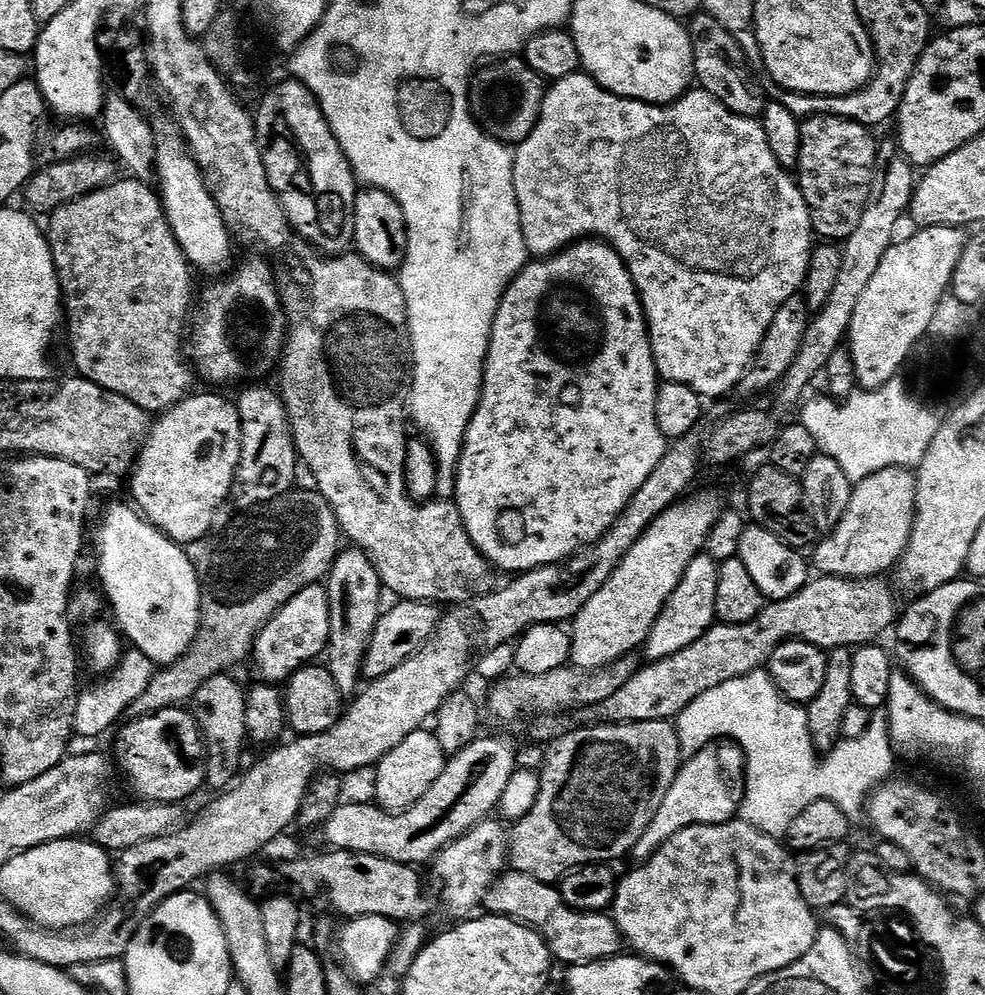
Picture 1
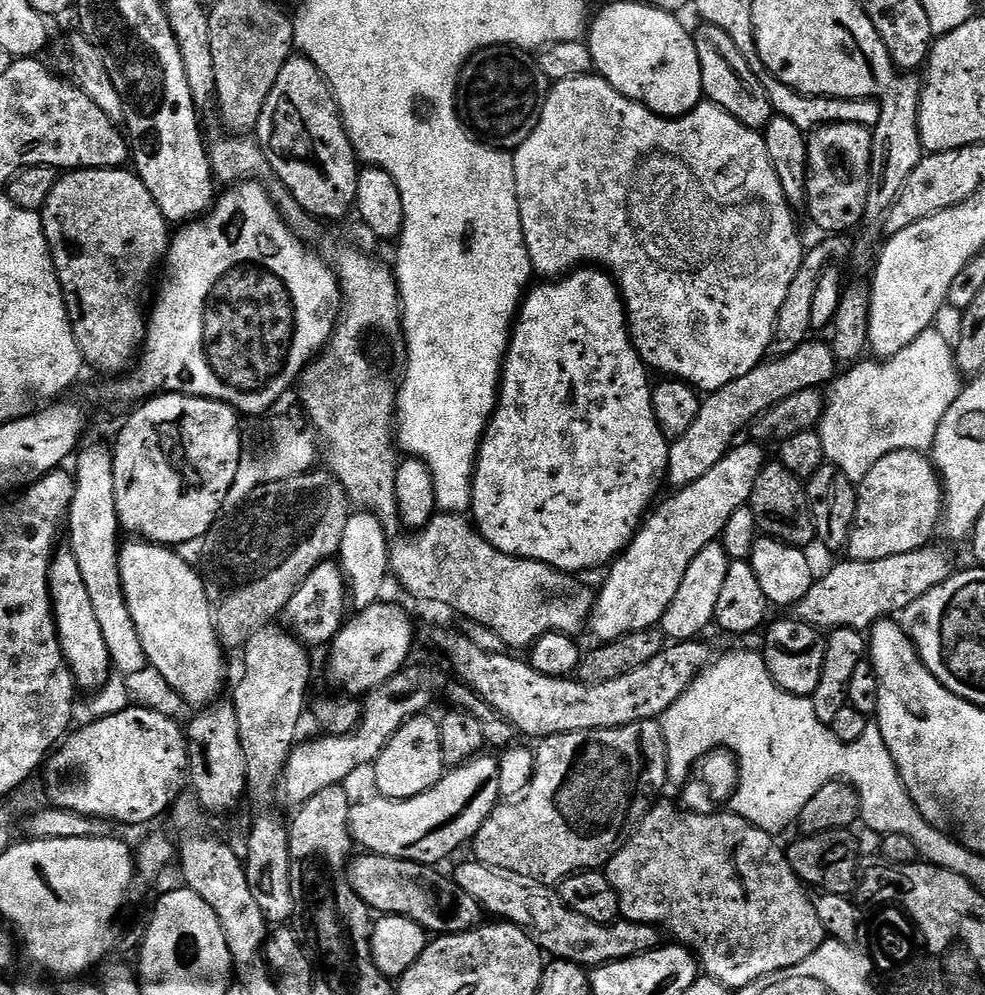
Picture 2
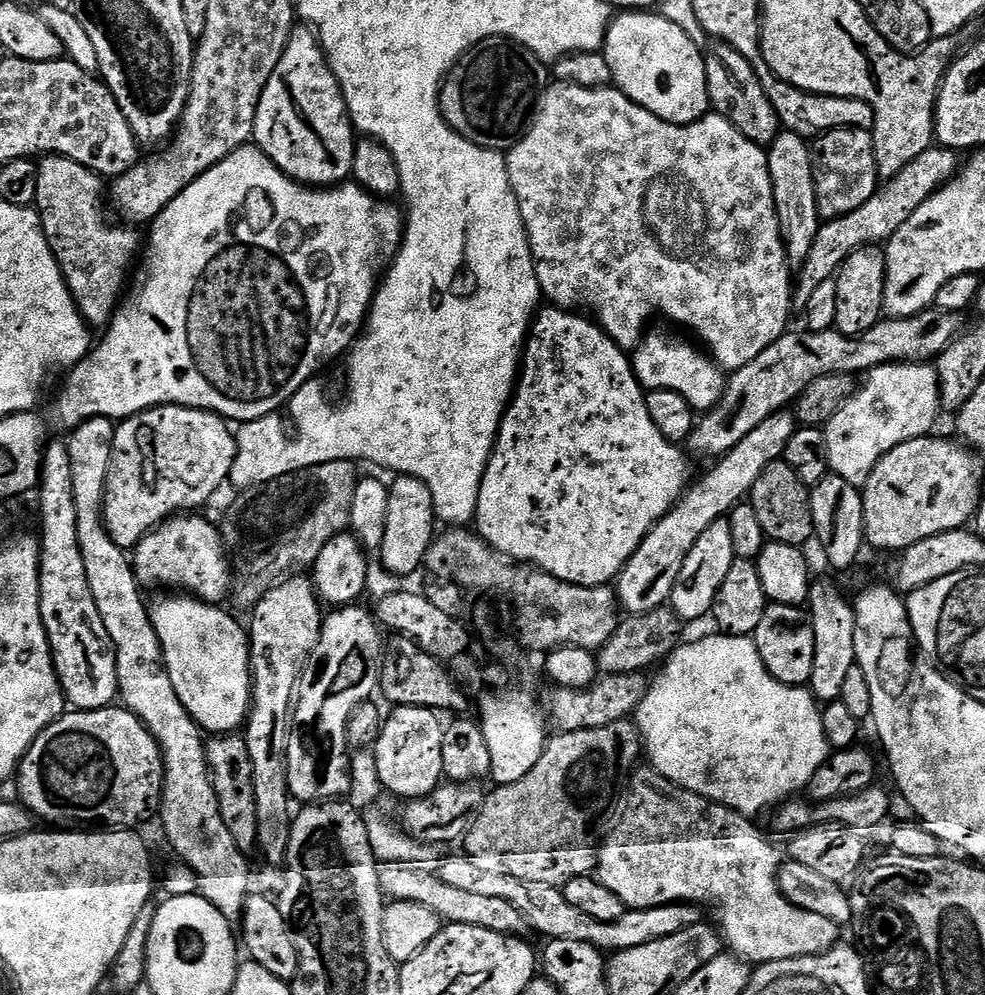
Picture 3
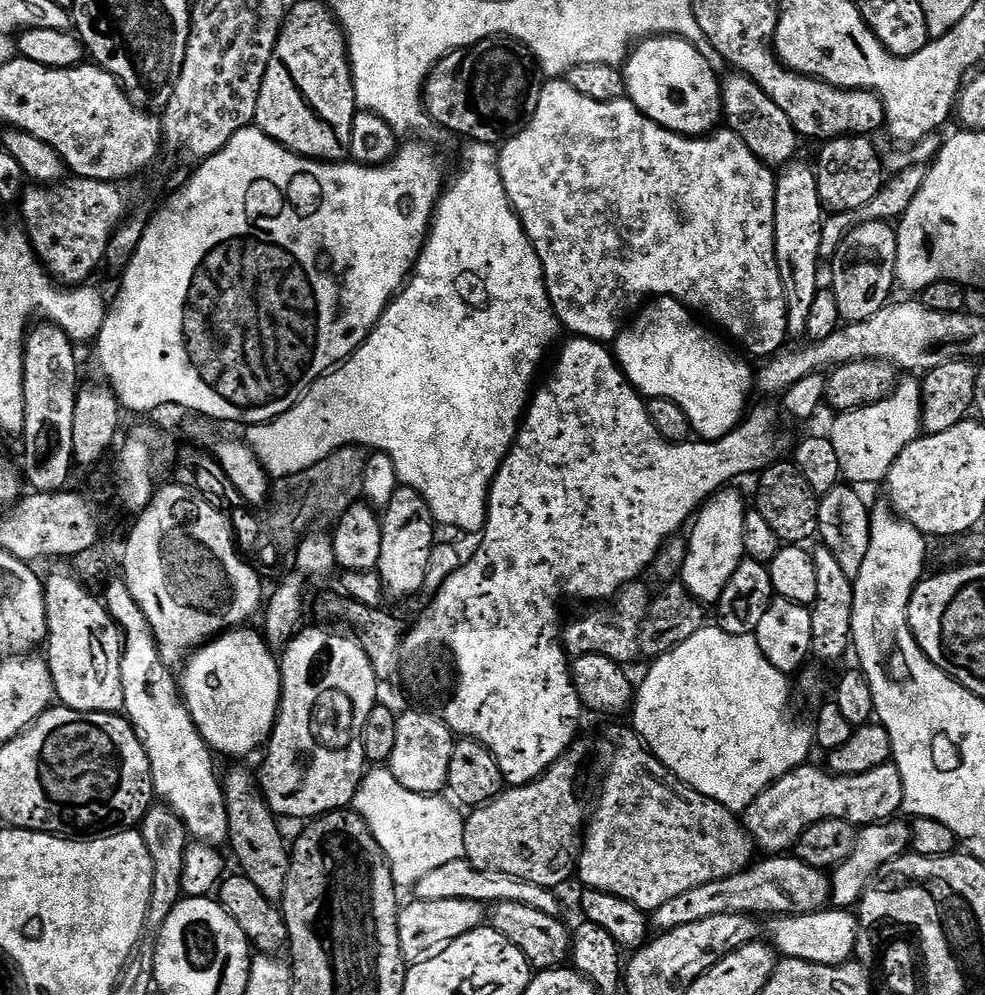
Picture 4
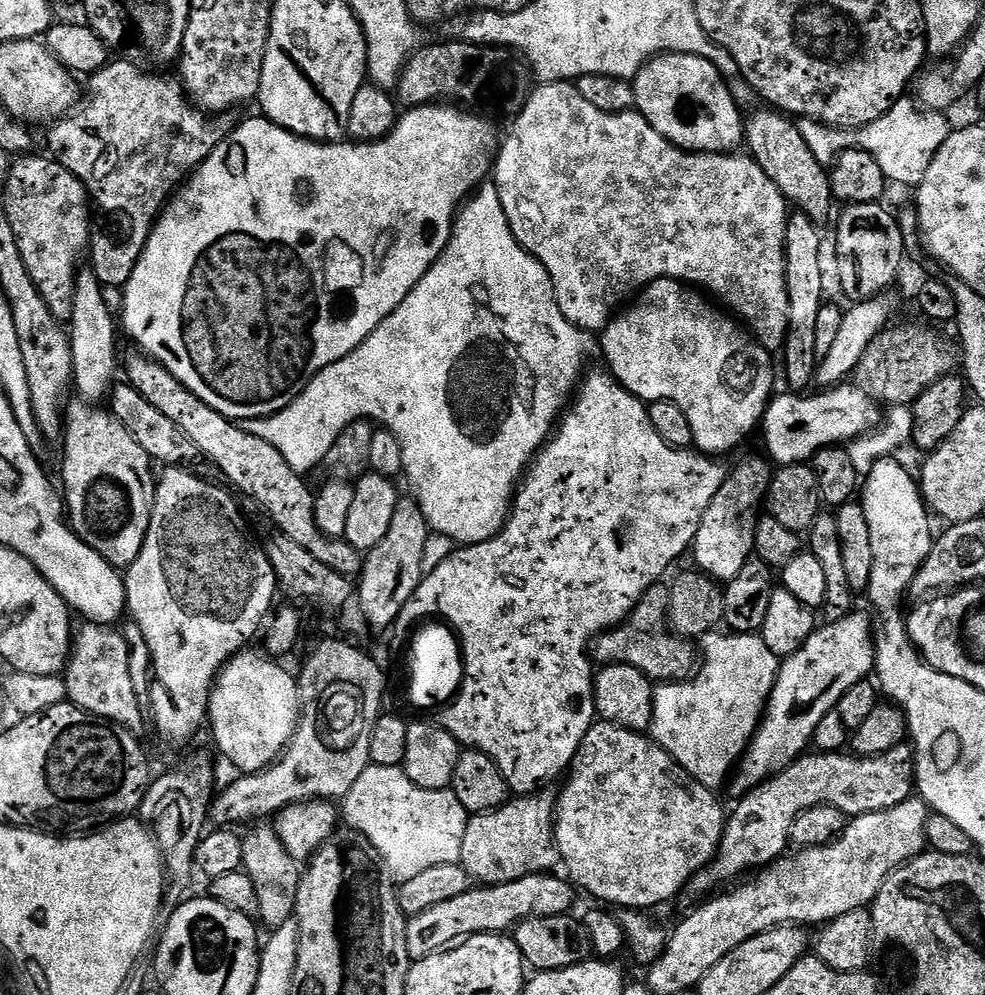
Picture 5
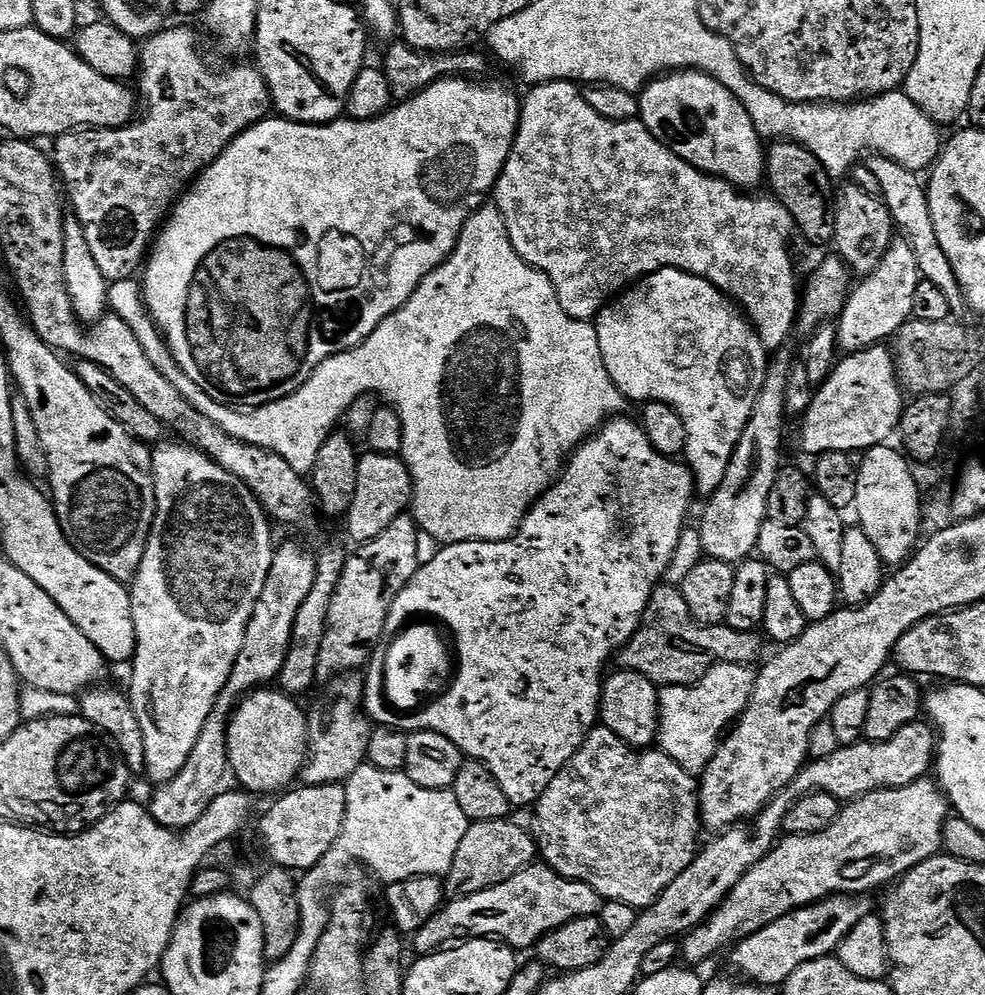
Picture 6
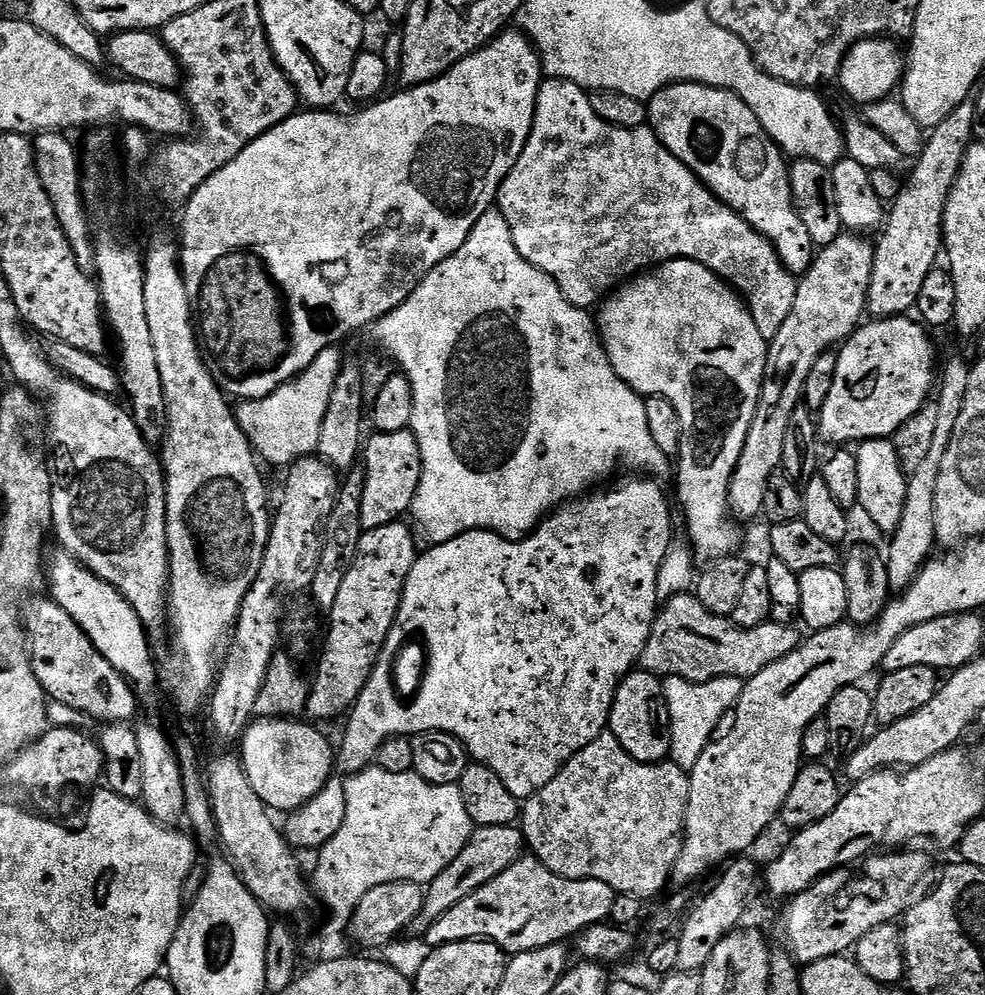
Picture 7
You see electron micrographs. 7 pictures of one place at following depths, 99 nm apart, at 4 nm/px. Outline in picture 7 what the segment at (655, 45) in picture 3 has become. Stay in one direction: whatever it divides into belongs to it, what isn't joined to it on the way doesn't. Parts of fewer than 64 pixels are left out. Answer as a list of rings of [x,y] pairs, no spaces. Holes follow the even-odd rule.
[[[672,84],[647,101],[648,124],[666,150],[674,154],[726,206],[736,211],[759,236],[764,237],[778,254],[780,263],[793,274],[802,274],[812,265],[814,245],[802,218],[792,205],[792,191],[788,181],[789,161],[762,130],[762,122],[754,118],[754,110],[733,92],[711,88],[705,84]]]

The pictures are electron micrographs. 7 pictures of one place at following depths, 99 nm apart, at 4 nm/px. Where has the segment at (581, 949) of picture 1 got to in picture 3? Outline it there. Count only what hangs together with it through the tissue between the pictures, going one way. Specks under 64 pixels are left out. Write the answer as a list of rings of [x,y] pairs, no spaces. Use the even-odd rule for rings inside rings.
[[[467,854],[452,856],[441,868],[438,875],[446,886],[454,886],[457,890],[466,890],[470,894],[482,894],[485,898],[505,900],[510,902],[522,913],[527,927],[541,932],[549,941],[568,940],[569,942],[582,942],[592,944],[608,954],[627,953],[638,947],[646,947],[650,942],[658,942],[662,938],[677,936],[678,933],[693,928],[701,923],[701,909],[690,904],[668,904],[662,908],[647,908],[645,910],[628,910],[624,916],[614,924],[600,924],[583,916],[570,902],[566,902],[563,891],[551,888],[538,882],[526,883],[518,878],[510,878],[506,874],[493,874],[481,870]]]

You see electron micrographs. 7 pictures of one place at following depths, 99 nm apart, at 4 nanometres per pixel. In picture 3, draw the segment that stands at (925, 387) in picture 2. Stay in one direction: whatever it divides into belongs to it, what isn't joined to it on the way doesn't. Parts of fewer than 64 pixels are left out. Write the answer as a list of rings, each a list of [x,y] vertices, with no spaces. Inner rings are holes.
[[[905,362],[903,364],[884,364],[882,367],[874,368],[865,377],[865,384],[862,384],[856,391],[855,395],[844,404],[842,410],[838,412],[825,425],[824,433],[827,438],[828,462],[829,469],[837,476],[846,479],[851,485],[862,488],[866,481],[869,480],[873,472],[873,468],[879,464],[881,459],[887,455],[892,449],[903,444],[906,441],[917,440],[919,437],[929,435],[934,429],[933,426],[938,418],[939,412],[942,412],[942,405],[940,402],[940,379],[933,365],[926,362]]]

